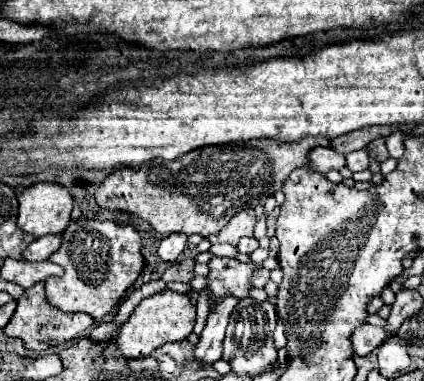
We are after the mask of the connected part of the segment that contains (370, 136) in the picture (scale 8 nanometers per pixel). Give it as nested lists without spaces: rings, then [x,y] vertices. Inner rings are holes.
[[[370,126],[370,128],[362,128],[362,130],[356,130],[356,132],[350,132],[346,136],[338,136],[338,138],[332,140],[330,146],[336,152],[346,156],[346,154],[350,154],[350,152],[354,152],[358,148],[364,148],[368,142],[372,142],[372,140],[376,140],[380,136],[386,138],[390,132],[392,132],[390,126]]]

